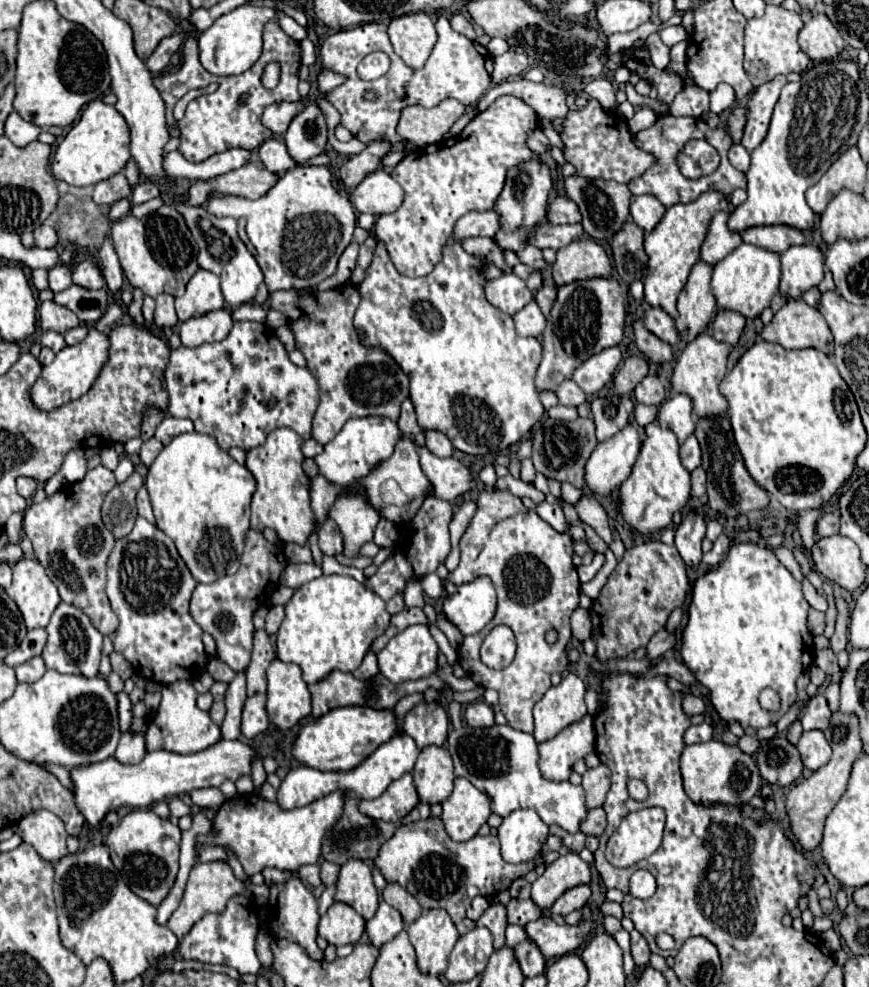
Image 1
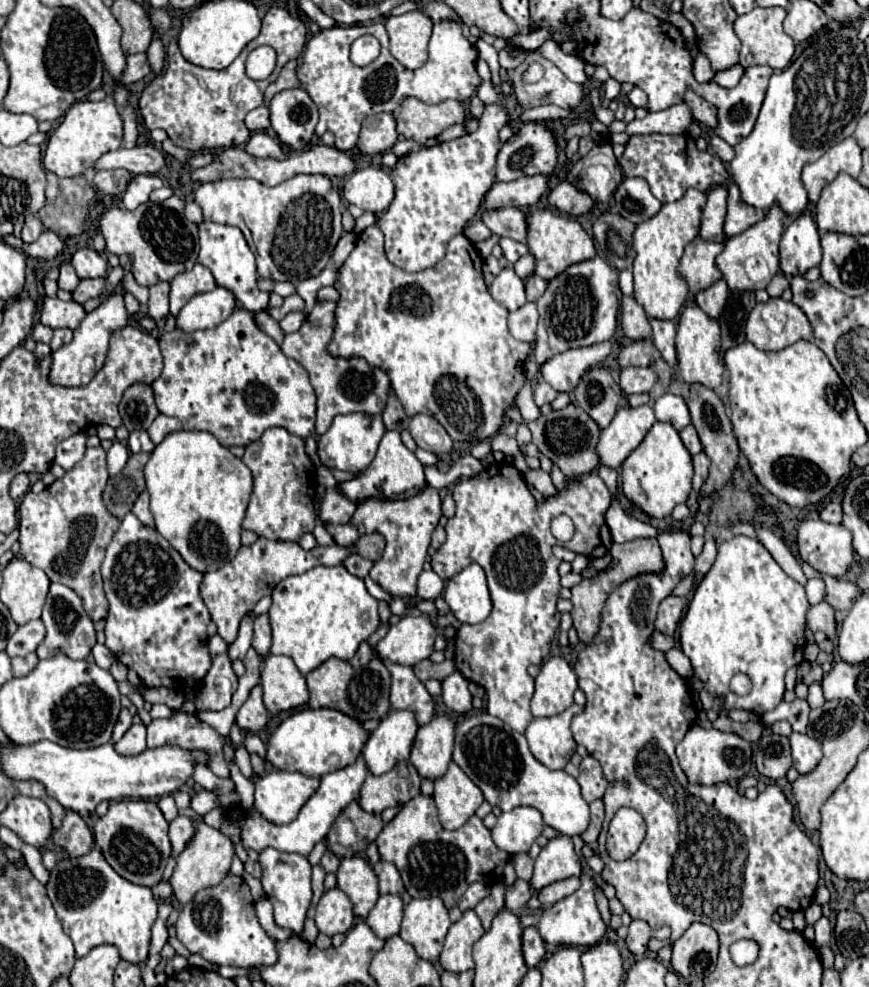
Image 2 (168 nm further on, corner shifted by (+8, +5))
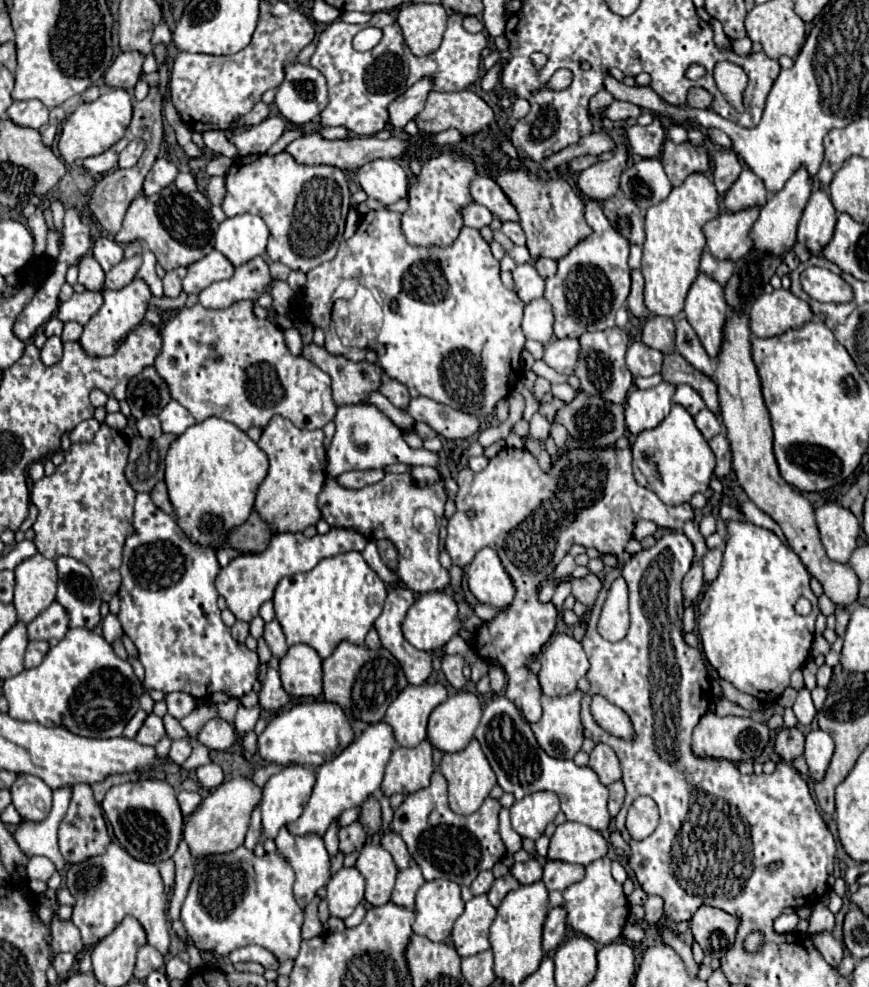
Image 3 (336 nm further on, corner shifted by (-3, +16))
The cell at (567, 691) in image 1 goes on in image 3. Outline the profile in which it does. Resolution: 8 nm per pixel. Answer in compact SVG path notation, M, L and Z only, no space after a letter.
M558 634L544 650L542 658L540 658L540 672L538 672L538 680L542 686L542 692L546 696L568 696L576 690L578 680L586 676L588 672L588 658L584 654L584 648L580 642L576 642L572 636L566 634Z

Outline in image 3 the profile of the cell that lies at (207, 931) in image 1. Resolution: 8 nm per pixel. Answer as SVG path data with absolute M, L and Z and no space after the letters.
M240 846L236 852L200 860L194 870L194 880L182 904L182 922L198 950L228 956L236 948L258 944L270 950L280 962L298 956L304 912L292 896L292 866L276 852L256 858Z

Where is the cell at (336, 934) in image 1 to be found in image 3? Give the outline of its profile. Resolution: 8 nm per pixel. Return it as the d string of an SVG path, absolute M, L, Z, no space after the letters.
M340 868L326 886L326 902L330 914L336 918L348 918L364 898L364 878L356 868Z

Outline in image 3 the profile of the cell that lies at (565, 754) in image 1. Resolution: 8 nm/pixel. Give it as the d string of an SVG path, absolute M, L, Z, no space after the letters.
M576 690L564 698L542 696L542 720L532 724L538 744L552 758L572 760L582 748L582 724L580 724L580 700L584 692Z

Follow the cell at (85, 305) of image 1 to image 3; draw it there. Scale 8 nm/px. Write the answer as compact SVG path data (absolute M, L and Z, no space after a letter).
M134 256L130 260L122 260L120 264L112 266L106 272L104 288L108 288L108 290L120 290L120 288L124 288L128 282L134 280L136 270L140 268L140 264L142 264L142 258L140 256Z

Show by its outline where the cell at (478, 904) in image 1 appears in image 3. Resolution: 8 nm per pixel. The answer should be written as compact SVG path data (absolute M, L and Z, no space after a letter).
M486 870L486 872L480 872L480 876L472 882L470 890L474 896L480 896L480 894L486 894L492 888L492 884L494 884L494 876L490 870Z

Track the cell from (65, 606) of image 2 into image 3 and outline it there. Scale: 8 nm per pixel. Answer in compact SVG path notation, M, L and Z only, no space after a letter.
M60 556L58 564L58 594L56 602L62 604L70 616L70 628L94 630L100 624L100 596L94 590L94 582L86 564Z

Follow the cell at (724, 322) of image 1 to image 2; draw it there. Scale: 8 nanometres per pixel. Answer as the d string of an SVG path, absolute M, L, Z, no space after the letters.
M721 279L721 281L713 283L711 287L699 291L699 293L695 295L695 303L697 303L709 317L717 319L717 317L721 315L723 307L725 307L727 291L729 291L729 287L727 287L727 283Z

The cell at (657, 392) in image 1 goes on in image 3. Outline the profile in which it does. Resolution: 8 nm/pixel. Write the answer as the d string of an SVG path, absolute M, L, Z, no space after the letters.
M632 342L626 352L626 366L634 378L658 374L662 370L662 360L664 360L662 352L648 348L642 342Z

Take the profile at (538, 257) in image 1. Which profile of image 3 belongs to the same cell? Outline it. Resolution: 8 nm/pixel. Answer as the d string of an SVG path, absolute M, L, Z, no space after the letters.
M504 222L504 224L502 224L502 232L504 232L516 246L524 246L524 244L526 244L524 230L520 228L518 222Z

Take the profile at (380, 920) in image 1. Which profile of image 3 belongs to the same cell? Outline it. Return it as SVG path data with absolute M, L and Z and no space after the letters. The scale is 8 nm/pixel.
M412 862L406 870L398 872L396 886L394 886L394 892L392 892L390 902L394 902L396 906L402 906L402 908L412 910L412 908L414 908L414 896L416 896L418 888L420 888L424 882L426 882L426 880L422 878L422 872L420 872L418 864Z

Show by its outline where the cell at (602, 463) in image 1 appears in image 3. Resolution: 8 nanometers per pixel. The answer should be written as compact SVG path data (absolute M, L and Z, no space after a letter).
M660 382L648 390L632 390L624 406L626 430L638 436L644 430L656 428L670 412L674 390L676 388L668 382Z

